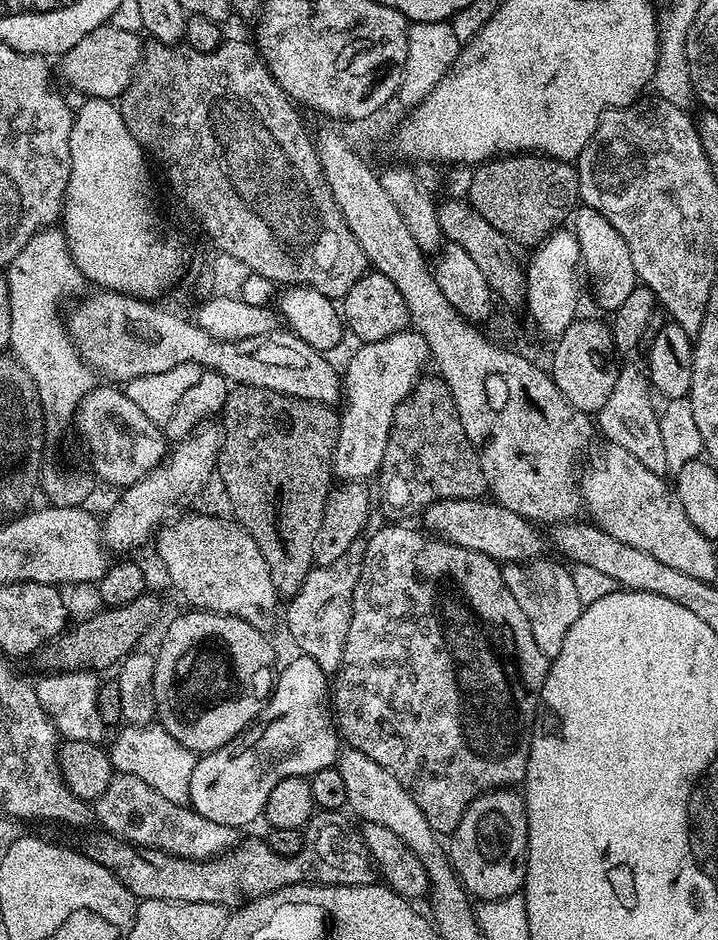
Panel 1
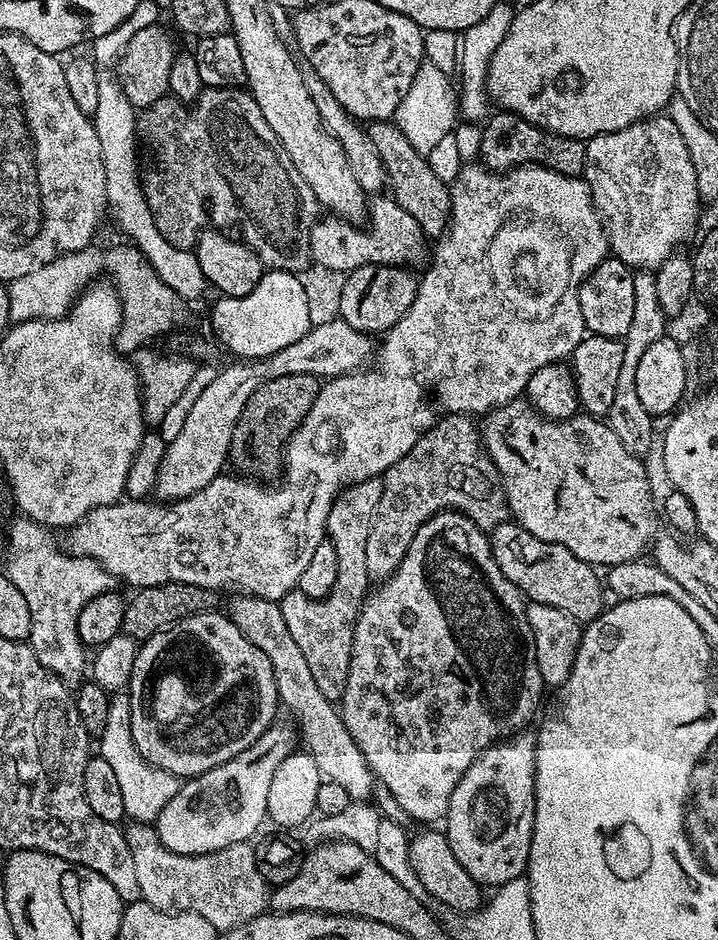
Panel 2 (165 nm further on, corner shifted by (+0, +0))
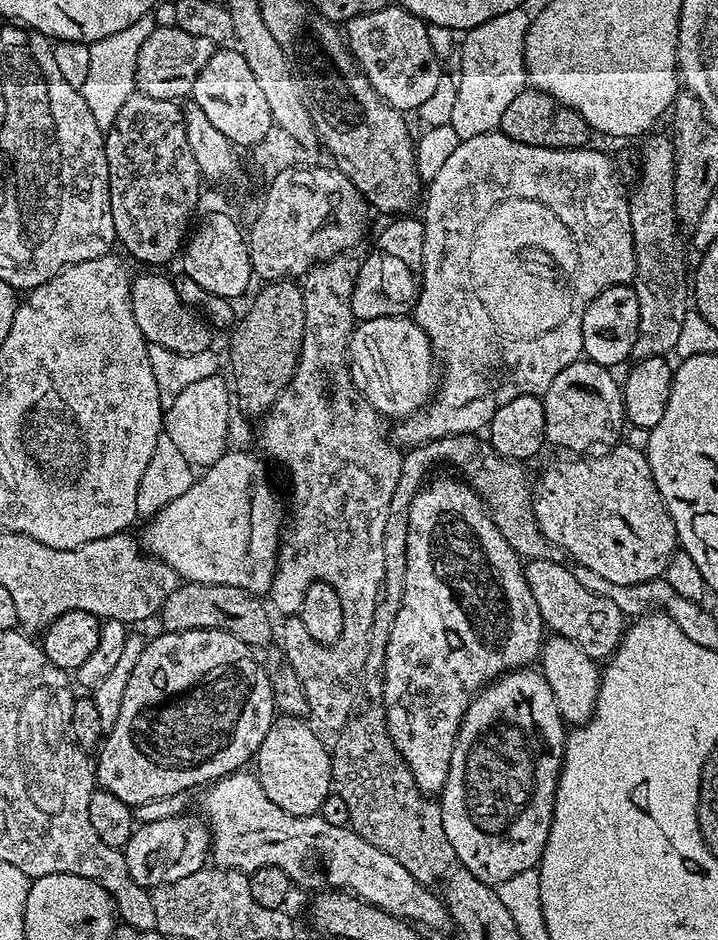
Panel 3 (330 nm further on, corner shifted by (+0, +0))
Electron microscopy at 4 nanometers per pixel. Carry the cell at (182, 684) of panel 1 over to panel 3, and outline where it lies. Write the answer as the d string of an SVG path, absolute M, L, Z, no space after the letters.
M211 628L210 630L186 630L185 632L161 631L159 635L145 643L138 662L134 662L134 670L130 670L130 678L126 682L126 694L122 694L122 706L118 710L118 718L114 722L114 726L107 729L98 748L100 757L95 757L94 760L97 785L103 791L114 794L114 798L120 798L122 802L126 802L130 806L143 806L167 796L176 798L179 797L179 792L184 792L187 788L196 788L199 784L208 786L221 780L223 776L230 775L231 772L241 771L247 765L244 763L247 760L249 763L255 757L258 746L262 746L262 738L266 738L266 734L272 729L273 719L278 712L276 702L272 699L272 682L269 673L263 672L259 662L252 657L253 649L249 645L243 644L234 634Z

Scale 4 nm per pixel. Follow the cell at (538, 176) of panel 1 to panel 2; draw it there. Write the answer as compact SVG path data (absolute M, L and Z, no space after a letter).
M496 110L483 121L478 160L491 172L509 172L512 168L523 168L525 164L539 164L558 174L580 176L586 162L584 145L585 141L547 132L513 112Z

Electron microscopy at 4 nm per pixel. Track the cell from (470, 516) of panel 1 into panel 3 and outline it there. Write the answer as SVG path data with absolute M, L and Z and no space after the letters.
M556 558L529 560L523 565L530 594L534 594L534 602L538 602L538 614L555 635L570 638L570 642L577 644L591 660L603 661L619 646L626 617L614 602L610 602L610 598L602 598L586 590L586 586L578 582L575 571L558 561Z

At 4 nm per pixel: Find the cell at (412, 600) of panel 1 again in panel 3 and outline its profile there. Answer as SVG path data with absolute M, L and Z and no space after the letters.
M452 478L453 480L436 480L428 487L425 487L414 498L414 502L408 511L408 537L406 538L406 590L402 594L402 606L398 610L398 618L394 618L394 630L390 630L390 642L386 642L386 664L384 666L384 710L386 712L386 726L388 733L398 754L402 756L406 766L410 768L410 774L414 776L414 782L426 794L439 794L444 790L444 783L446 782L446 774L450 774L450 754L454 752L454 742L456 735L460 732L460 723L464 721L464 715L469 706L472 705L472 699L475 698L482 688L488 687L494 680L499 680L500 677L507 674L507 672L514 672L518 668L529 667L539 657L540 646L546 639L546 625L544 619L538 614L538 602L534 602L534 594L530 594L530 586L526 582L524 572L522 569L521 557L516 555L516 552L510 546L510 542L506 542L506 538L502 538L502 534L498 534L498 530L494 526L494 522L490 518L490 514L484 508L482 501L476 497L476 492L469 488L463 480L459 478Z

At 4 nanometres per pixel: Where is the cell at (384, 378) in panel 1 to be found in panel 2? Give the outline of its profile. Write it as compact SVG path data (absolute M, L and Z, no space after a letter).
M479 162L465 163L460 173L456 176L455 180L450 184L450 191L452 193L452 214L448 222L447 229L443 236L439 237L435 241L434 247L430 252L430 259L427 261L426 267L423 269L424 277L419 277L416 285L416 293L414 294L414 302L410 306L410 310L406 310L406 314L402 314L402 318L398 321L390 331L383 333L381 342L378 344L378 351L374 356L374 363L371 366L365 367L363 370L357 370L355 372L347 372L341 376L333 376L325 379L320 385L318 394L314 398L314 402L310 406L310 410L306 414L306 418L302 421L299 428L292 433L288 438L288 443L282 453L283 468L282 477L284 481L281 482L277 488L267 488L267 483L261 482L256 478L245 478L240 474L221 474L214 478L214 482L210 482L202 490L198 490L198 494L190 494L186 498L175 502L157 502L152 498L145 498L143 500L130 500L127 498L121 498L113 502L110 506L98 506L98 510L90 510L90 514L86 514L86 518L82 518L73 524L71 528L67 529L66 536L68 536L68 544L66 543L67 551L71 552L73 556L85 556L90 558L94 562L98 562L104 567L111 576L115 576L117 581L123 582L124 580L128 584L133 584L133 589L139 590L142 588L149 588L150 586L162 586L163 584L189 584L190 586L198 586L199 588L206 588L209 590L221 590L220 588L236 588L232 590L239 590L241 593L249 596L257 596L258 598L266 598L267 600L274 600L279 602L281 598L287 592L293 591L299 585L302 578L302 570L306 570L306 565L310 563L310 558L314 554L314 550L318 550L320 544L325 543L326 533L328 530L328 519L330 518L330 510L332 504L336 501L337 496L341 491L348 487L350 484L357 484L363 480L375 480L383 477L383 474L387 468L394 466L394 462L398 462L398 458L402 458L402 454L406 454L410 450L410 446L414 446L414 442L418 442L418 438L422 438L422 434L426 430L430 430L436 424L437 420L447 417L447 412L451 414L487 414L492 411L493 408L499 408L501 404L511 404L527 389L530 378L538 370L542 370L542 366L547 364L555 364L557 362L564 362L572 355L572 351L578 346L578 342L582 342L586 335L586 329L582 318L582 309L579 306L579 292L581 286L584 284L584 280L595 270L597 266L603 260L610 256L610 249L608 246L608 234L604 230L604 221L600 218L600 213L597 212L594 202L592 201L592 195L588 189L587 182L580 176L567 176L566 174L558 174L554 170L549 168L541 168L539 164L525 164L523 168L512 168L509 172L491 172L490 169L484 167Z

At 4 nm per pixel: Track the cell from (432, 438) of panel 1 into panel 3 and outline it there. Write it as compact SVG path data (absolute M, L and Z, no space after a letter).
M476 434L462 436L447 436L430 440L427 444L417 444L409 447L402 456L402 474L398 474L398 486L394 486L394 498L390 498L390 514L386 518L386 531L382 533L382 566L384 567L384 583L380 589L380 601L374 606L374 622L370 625L368 634L368 649L364 662L364 674L360 681L360 691L351 718L335 733L330 744L332 758L332 787L335 795L341 796L350 809L350 827L359 834L363 840L370 842L370 846L378 846L382 854L390 854L394 862L406 866L410 874L420 884L436 886L443 881L444 877L452 871L457 863L454 854L454 846L450 846L450 838L446 838L446 826L442 826L442 810L439 803L431 795L423 792L414 782L414 776L410 774L410 768L406 766L404 759L398 754L394 746L388 727L386 726L386 712L384 710L384 666L386 664L386 642L390 642L390 630L394 630L394 618L398 618L398 610L402 606L402 594L406 590L406 538L408 537L408 511L414 502L414 498L425 487L424 475L431 468L439 464L445 464L453 468L453 473L458 474L469 488L476 492L476 497L484 504L484 508L490 514L498 534L510 542L510 546L516 555L529 560L551 560L557 555L558 550L542 534L538 522L532 513L530 503L530 487L524 477L523 463L515 460L507 460L493 450L487 439Z

